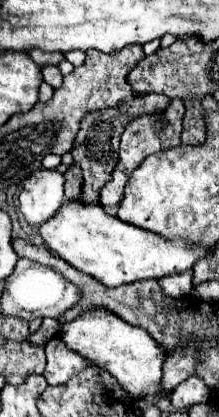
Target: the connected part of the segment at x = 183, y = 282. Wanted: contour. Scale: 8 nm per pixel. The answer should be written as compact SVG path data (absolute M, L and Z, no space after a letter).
M187 270L183 274L173 274L173 276L165 276L161 278L161 288L165 296L187 296L193 288L191 284L193 278L193 270Z

